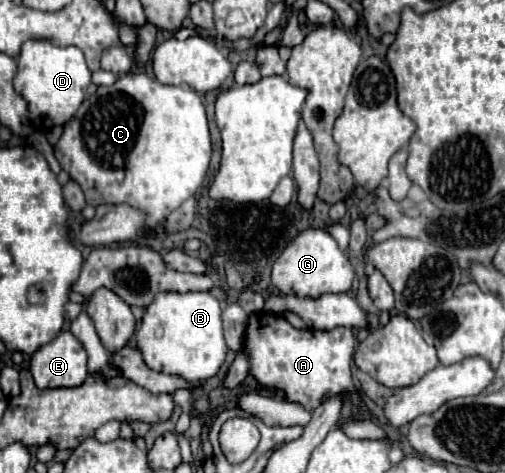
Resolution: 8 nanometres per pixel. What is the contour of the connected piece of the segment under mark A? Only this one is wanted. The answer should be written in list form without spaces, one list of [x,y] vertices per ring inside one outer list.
[[[261,310],[247,320],[243,350],[249,358],[249,372],[261,386],[285,392],[287,400],[299,402],[307,406],[307,410],[315,410],[319,402],[341,392],[353,392],[353,398],[359,400],[357,388],[351,380],[351,360],[355,350],[351,328],[297,330],[281,314]]]

